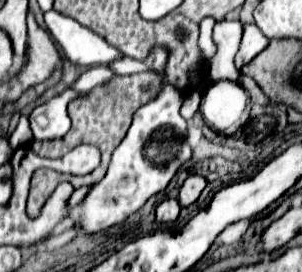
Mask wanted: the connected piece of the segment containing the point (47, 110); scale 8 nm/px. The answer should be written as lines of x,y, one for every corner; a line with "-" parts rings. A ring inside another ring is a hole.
65,90
63,94
35,108
29,114
29,126
31,126
33,140
53,140
53,138
65,136
65,132
71,128
67,104
77,96
81,94
73,90

